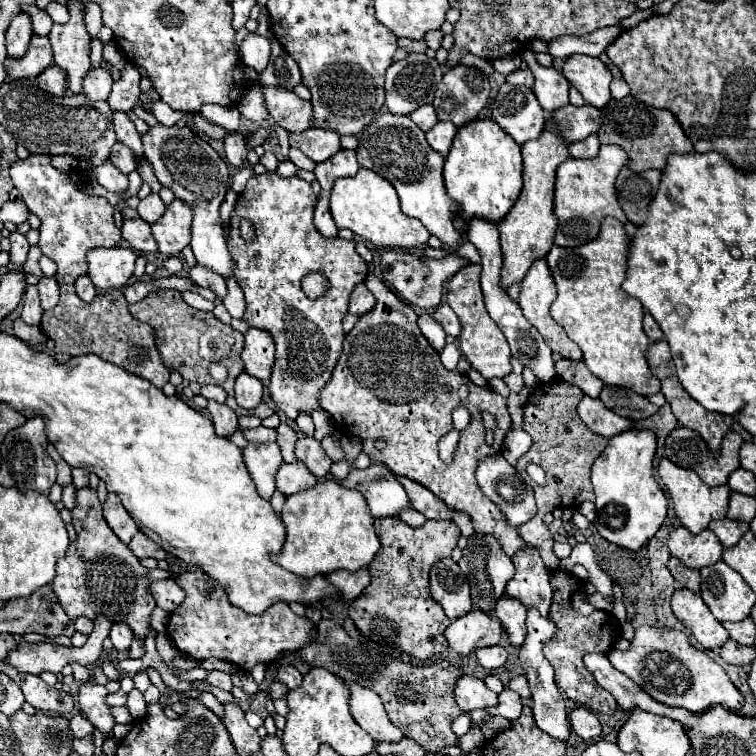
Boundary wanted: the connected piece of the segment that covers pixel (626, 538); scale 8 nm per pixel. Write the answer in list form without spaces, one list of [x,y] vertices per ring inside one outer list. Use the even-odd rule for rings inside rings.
[[[629,429],[609,439],[605,451],[595,459],[591,481],[595,491],[597,517],[595,527],[607,541],[639,551],[663,525],[667,515],[667,497],[653,479],[653,457],[657,437],[649,429]]]

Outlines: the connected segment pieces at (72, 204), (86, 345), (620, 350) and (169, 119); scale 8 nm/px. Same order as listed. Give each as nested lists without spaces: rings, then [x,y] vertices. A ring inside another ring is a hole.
[[[29,155],[25,161],[11,165],[11,179],[29,211],[41,219],[39,247],[43,255],[57,263],[59,269],[55,277],[59,283],[75,283],[77,277],[87,275],[85,253],[89,249],[117,247],[121,243],[121,231],[113,221],[113,205],[103,197],[87,197],[81,193],[81,175],[77,171],[57,171],[49,155]]]
[[[61,285],[61,299],[53,309],[43,313],[41,329],[49,339],[53,339],[55,353],[69,353],[73,357],[93,353],[133,375],[151,381],[159,389],[169,381],[169,371],[163,365],[153,339],[155,331],[129,315],[127,299],[119,289],[99,293],[91,303],[85,303],[77,297],[73,285]]]
[[[613,217],[603,219],[599,237],[585,245],[571,249],[555,245],[547,253],[547,265],[557,287],[551,317],[581,347],[583,361],[593,375],[607,385],[625,387],[647,397],[657,393],[661,383],[651,375],[645,359],[649,339],[641,325],[643,305],[621,289],[627,271],[627,245],[625,229]]]
[[[153,103],[149,109],[161,125],[175,125],[179,121],[189,123],[189,119],[195,115],[195,113],[187,113],[187,111],[175,111],[167,103]]]

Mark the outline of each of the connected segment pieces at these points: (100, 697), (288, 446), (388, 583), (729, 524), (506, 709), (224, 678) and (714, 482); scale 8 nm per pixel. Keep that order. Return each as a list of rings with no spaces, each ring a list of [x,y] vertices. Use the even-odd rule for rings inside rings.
[[[93,681],[83,683],[79,687],[79,707],[81,707],[81,713],[93,723],[95,729],[99,729],[105,735],[111,735],[115,721],[105,703],[105,693],[107,693],[105,685],[97,685]]]
[[[281,423],[277,429],[277,445],[281,447],[281,455],[283,455],[283,461],[285,463],[295,463],[297,459],[295,459],[295,453],[293,453],[293,449],[295,449],[295,443],[297,443],[297,433],[289,427],[289,425],[285,425],[285,423]]]
[[[375,519],[375,531],[381,541],[381,549],[375,559],[369,563],[371,583],[365,591],[349,605],[349,617],[353,619],[357,631],[375,643],[395,645],[397,651],[407,653],[419,661],[427,661],[435,655],[447,651],[445,629],[451,623],[443,613],[441,605],[433,601],[429,593],[429,569],[435,561],[443,557],[451,557],[451,551],[457,545],[457,525],[453,521],[425,521],[421,527],[409,527],[401,519]]]
[[[719,519],[709,523],[709,529],[719,537],[723,547],[733,547],[741,535],[749,529],[749,523],[745,521],[731,521],[731,519]]]
[[[503,689],[501,693],[499,693],[499,703],[497,703],[497,707],[487,707],[485,711],[489,713],[489,715],[497,715],[497,717],[505,717],[505,719],[509,719],[509,721],[513,721],[513,719],[517,719],[519,715],[521,715],[521,697],[515,693],[515,691],[511,691],[511,689]]]
[[[211,671],[205,681],[211,683],[211,685],[215,685],[215,687],[219,687],[219,689],[223,689],[223,691],[231,691],[231,687],[233,687],[231,675],[223,673],[223,671]]]
[[[677,427],[669,433],[669,437],[665,439],[665,457],[675,463],[677,467],[681,469],[689,469],[689,471],[695,471],[709,487],[717,487],[717,485],[725,485],[729,475],[739,469],[739,447],[741,447],[743,439],[739,433],[727,433],[725,439],[723,439],[723,447],[721,447],[721,455],[715,459],[711,455],[711,451],[707,449],[705,441],[701,439],[699,433],[687,429],[687,427]]]

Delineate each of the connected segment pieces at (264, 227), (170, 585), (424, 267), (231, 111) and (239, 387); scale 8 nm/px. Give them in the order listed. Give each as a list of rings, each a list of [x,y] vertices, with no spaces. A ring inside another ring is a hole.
[[[263,173],[255,175],[247,181],[245,191],[239,195],[237,205],[231,213],[231,239],[229,239],[229,253],[235,263],[235,279],[241,285],[247,301],[247,309],[243,315],[243,321],[249,327],[267,331],[275,341],[275,363],[273,373],[269,379],[269,397],[277,405],[281,413],[285,413],[287,419],[295,421],[299,413],[311,415],[313,411],[319,411],[319,395],[321,387],[331,379],[331,373],[335,369],[335,363],[341,355],[341,343],[343,343],[343,327],[341,321],[349,311],[349,295],[357,283],[363,283],[367,277],[367,263],[357,257],[355,241],[345,241],[341,237],[327,239],[323,237],[315,225],[313,225],[313,207],[317,203],[317,195],[311,189],[311,183],[299,179],[299,177],[279,177],[277,173]],[[241,221],[249,221],[255,231],[253,241],[245,241],[241,237]],[[309,273],[323,273],[329,289],[319,299],[309,299],[301,289],[301,279]]]
[[[163,579],[163,581],[151,583],[151,595],[153,595],[157,607],[165,609],[169,613],[175,611],[185,599],[185,591],[181,591],[181,587],[173,579]]]
[[[387,251],[381,257],[381,267],[383,267],[383,279],[395,289],[395,293],[403,299],[409,301],[409,305],[421,307],[421,309],[435,309],[441,303],[441,293],[443,293],[443,283],[445,279],[453,277],[461,267],[465,267],[469,261],[459,257],[457,253],[449,253],[443,259],[429,259],[429,257],[415,257],[409,251]]]
[[[203,105],[197,115],[203,115],[205,121],[213,123],[213,125],[219,125],[219,127],[225,127],[225,131],[237,131],[239,129],[239,111],[235,105]]]
[[[241,373],[235,379],[235,399],[243,409],[255,409],[263,397],[263,383],[247,373]]]

